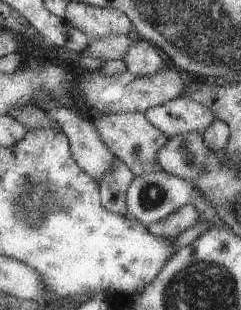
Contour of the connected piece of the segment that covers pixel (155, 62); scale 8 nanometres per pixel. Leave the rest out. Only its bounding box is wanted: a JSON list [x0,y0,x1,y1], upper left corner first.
[123,38,169,76]

